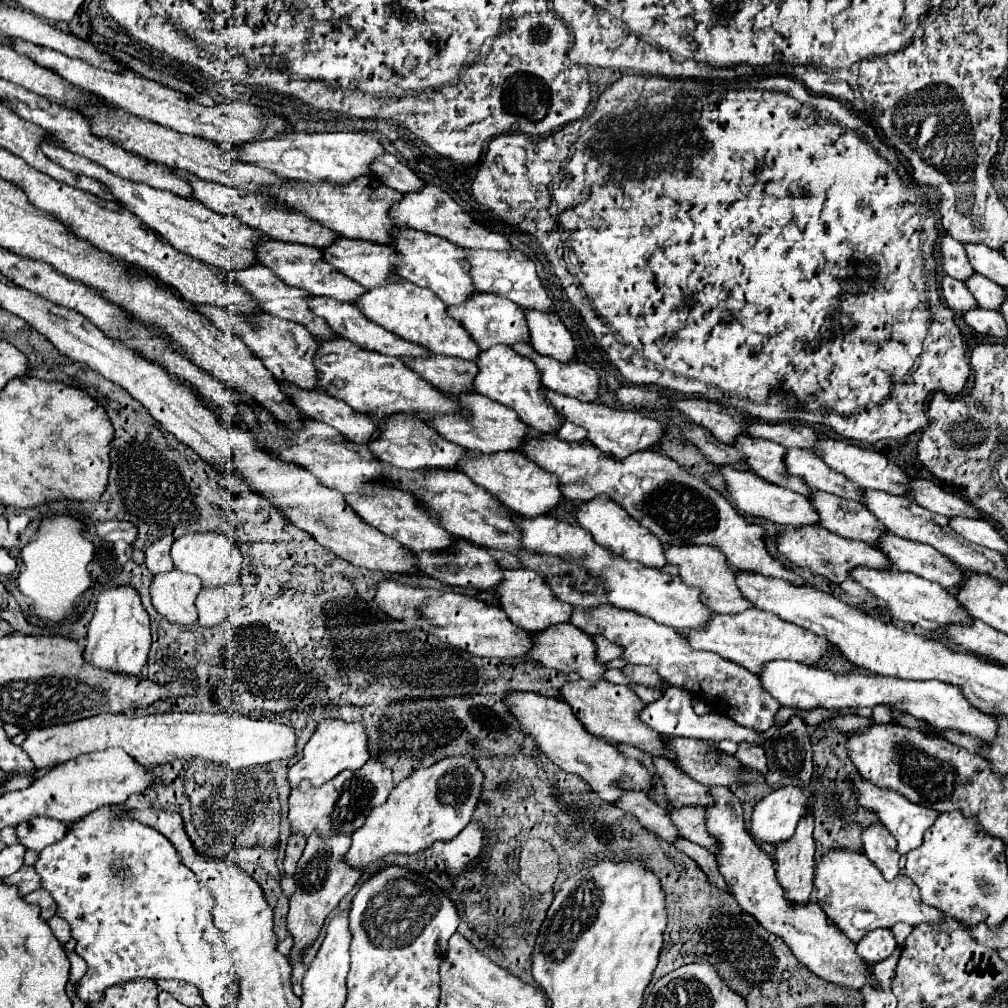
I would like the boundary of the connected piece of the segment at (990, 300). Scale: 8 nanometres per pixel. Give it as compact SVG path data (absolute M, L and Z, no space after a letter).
M974 274L972 280L966 280L966 286L974 294L974 298L978 300L980 308L1000 310L1002 302L1006 300L1006 290L1000 288L998 284L992 284L992 280L988 280L980 274Z

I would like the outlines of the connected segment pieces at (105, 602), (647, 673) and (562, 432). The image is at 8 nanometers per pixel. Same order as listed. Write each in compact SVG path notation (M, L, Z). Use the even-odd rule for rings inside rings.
M114 586L98 594L94 618L88 626L84 660L92 666L140 676L150 650L150 616L140 602L140 594L132 586Z
M628 664L624 670L622 670L630 680L634 680L636 684L644 684L648 688L656 688L656 690L666 690L666 686L660 684L660 676L648 668L648 666L634 666L634 664Z
M566 422L560 430L558 430L558 438L562 438L564 442L584 442L588 440L588 432L578 426L578 424L572 424L572 422Z

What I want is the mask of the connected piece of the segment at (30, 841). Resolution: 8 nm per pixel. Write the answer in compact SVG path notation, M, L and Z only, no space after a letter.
M36 816L34 820L26 820L26 822L18 824L16 832L18 832L24 848L40 852L46 846L62 840L68 832L68 824L46 818L46 816Z

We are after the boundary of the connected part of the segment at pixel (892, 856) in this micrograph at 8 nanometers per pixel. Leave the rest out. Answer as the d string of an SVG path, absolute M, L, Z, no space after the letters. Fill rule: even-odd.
M880 822L862 830L862 850L886 880L894 880L898 876L900 854L896 852L896 840Z

